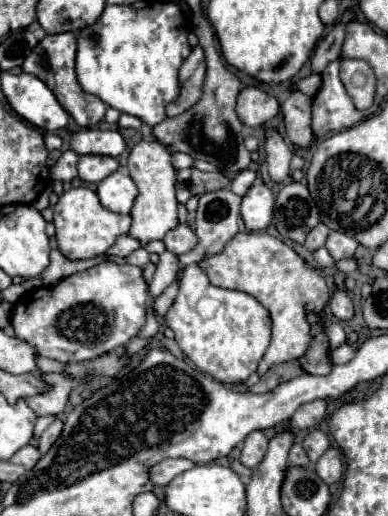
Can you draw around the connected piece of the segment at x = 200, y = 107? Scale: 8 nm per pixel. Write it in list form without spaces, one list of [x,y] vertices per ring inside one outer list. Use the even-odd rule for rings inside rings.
[[[197,26],[195,28],[199,36],[199,44],[205,50],[205,60],[207,60],[207,74],[203,82],[203,96],[199,102],[195,102],[189,110],[181,112],[179,116],[165,118],[157,126],[153,126],[153,136],[167,144],[173,152],[187,152],[197,160],[207,160],[211,164],[217,164],[221,172],[235,174],[251,164],[251,152],[243,144],[243,122],[239,120],[235,112],[235,102],[241,90],[241,82],[235,74],[231,74],[225,66],[223,60],[217,52],[215,40],[213,40],[213,30],[211,26]]]

